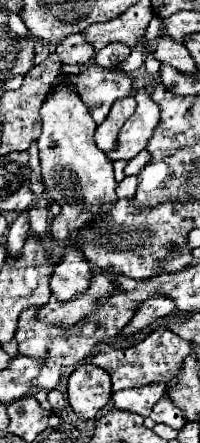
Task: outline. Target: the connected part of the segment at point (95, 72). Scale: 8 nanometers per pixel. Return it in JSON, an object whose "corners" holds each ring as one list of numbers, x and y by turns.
{"corners":[[89,64,79,74,59,74,53,80,51,90,55,90,61,84,69,84,75,88,79,98,89,108,89,114,95,120,95,124,101,124,107,118,109,108,115,100,133,94,133,80,119,66,101,68,97,64]]}

